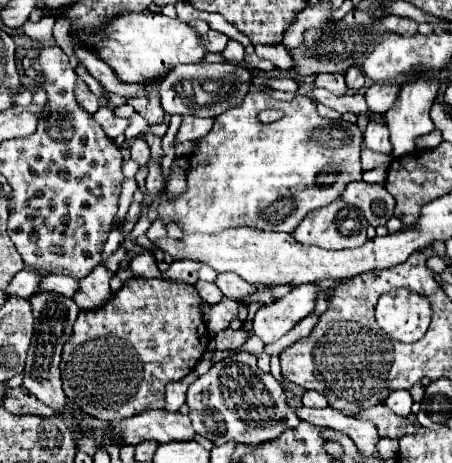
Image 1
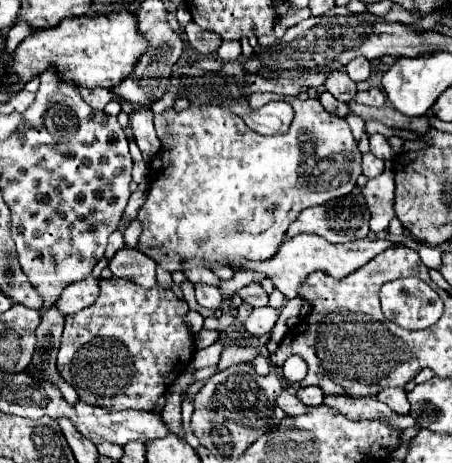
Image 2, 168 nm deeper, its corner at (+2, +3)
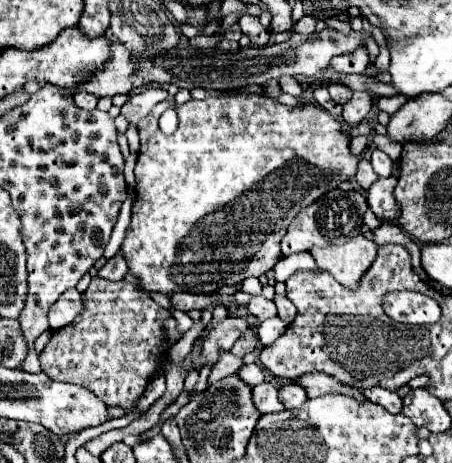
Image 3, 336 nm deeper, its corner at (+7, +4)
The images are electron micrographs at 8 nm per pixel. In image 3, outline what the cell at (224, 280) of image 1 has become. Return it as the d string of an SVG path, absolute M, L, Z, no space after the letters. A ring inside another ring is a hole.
M254 295L248 303L248 311L252 315L256 315L260 321L264 319L270 319L270 317L276 317L276 305L272 301L268 301L266 297L262 295Z

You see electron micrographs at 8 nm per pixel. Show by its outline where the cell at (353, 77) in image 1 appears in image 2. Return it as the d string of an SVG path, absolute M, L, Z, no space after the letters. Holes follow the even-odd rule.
M357 56L357 58L353 58L353 60L345 66L345 72L349 74L349 78L351 78L353 82L363 82L363 80L367 80L367 78L369 78L371 62L369 62L367 58Z

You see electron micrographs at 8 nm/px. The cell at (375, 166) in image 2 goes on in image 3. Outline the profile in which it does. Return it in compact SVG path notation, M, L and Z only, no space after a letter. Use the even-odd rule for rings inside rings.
M362 159L360 161L360 165L358 165L358 173L356 173L356 183L366 191L374 181L378 179L378 175L372 171L372 165L370 165L370 161L366 161L366 159Z

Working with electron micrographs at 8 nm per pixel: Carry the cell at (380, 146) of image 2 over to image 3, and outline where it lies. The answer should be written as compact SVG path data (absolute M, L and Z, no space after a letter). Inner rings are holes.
M378 147L372 149L372 159L370 159L370 163L372 163L374 171L376 171L380 177L392 175L392 161L390 161L390 157L388 157L384 151L380 151Z

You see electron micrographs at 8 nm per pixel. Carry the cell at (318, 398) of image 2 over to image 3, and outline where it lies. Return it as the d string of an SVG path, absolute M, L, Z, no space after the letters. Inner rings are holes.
M288 383L288 385L280 387L280 401L284 403L286 409L296 409L296 407L300 407L306 399L308 399L308 397L306 397L306 391L304 391L300 385L296 385L296 383Z

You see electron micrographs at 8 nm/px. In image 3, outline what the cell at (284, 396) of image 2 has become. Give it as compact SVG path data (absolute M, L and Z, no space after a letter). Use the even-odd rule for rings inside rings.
M260 383L252 389L252 399L258 407L258 411L262 413L278 413L278 411L284 411L284 405L280 403L280 397L278 397L278 389L270 383Z

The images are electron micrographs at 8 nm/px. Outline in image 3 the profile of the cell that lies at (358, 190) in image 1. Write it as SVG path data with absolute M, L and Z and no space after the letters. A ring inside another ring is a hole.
M384 177L378 179L368 191L366 191L366 199L368 199L368 207L372 209L372 213L380 219L380 221L396 221L400 217L396 199L394 199L394 187L396 187L396 177Z

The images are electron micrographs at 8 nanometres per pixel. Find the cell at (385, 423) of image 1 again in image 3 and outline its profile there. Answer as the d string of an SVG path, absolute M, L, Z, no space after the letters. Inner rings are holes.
M308 373L308 375L300 377L298 383L306 389L308 397L320 397L320 395L328 395L328 393L342 393L342 395L348 395L348 397L356 397L362 403L366 401L360 389L338 383L334 377L330 377L326 373Z

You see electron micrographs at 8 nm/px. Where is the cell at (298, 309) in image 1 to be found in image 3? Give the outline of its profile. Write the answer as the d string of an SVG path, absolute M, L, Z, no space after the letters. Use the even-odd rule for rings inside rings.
M228 315L222 323L214 325L204 341L202 347L202 363L218 361L220 351L230 351L234 341L244 335L250 329L250 319L248 317L238 317L238 315Z

